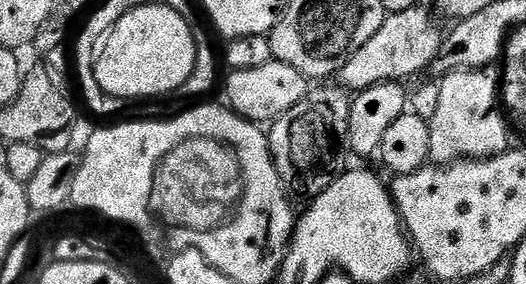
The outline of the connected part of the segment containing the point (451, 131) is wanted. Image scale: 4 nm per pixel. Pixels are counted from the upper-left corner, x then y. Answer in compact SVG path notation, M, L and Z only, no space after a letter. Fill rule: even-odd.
M495 68L452 71L445 81L439 82L439 87L438 115L434 115L430 122L433 162L456 163L461 159L489 159L509 152L509 122L502 112L502 77Z

